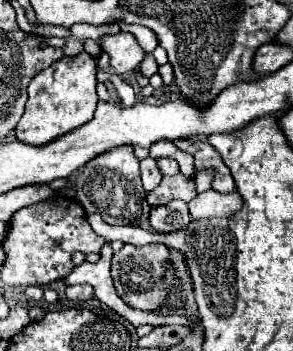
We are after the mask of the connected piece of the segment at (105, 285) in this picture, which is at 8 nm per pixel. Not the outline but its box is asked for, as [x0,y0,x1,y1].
[63,241,191,327]

